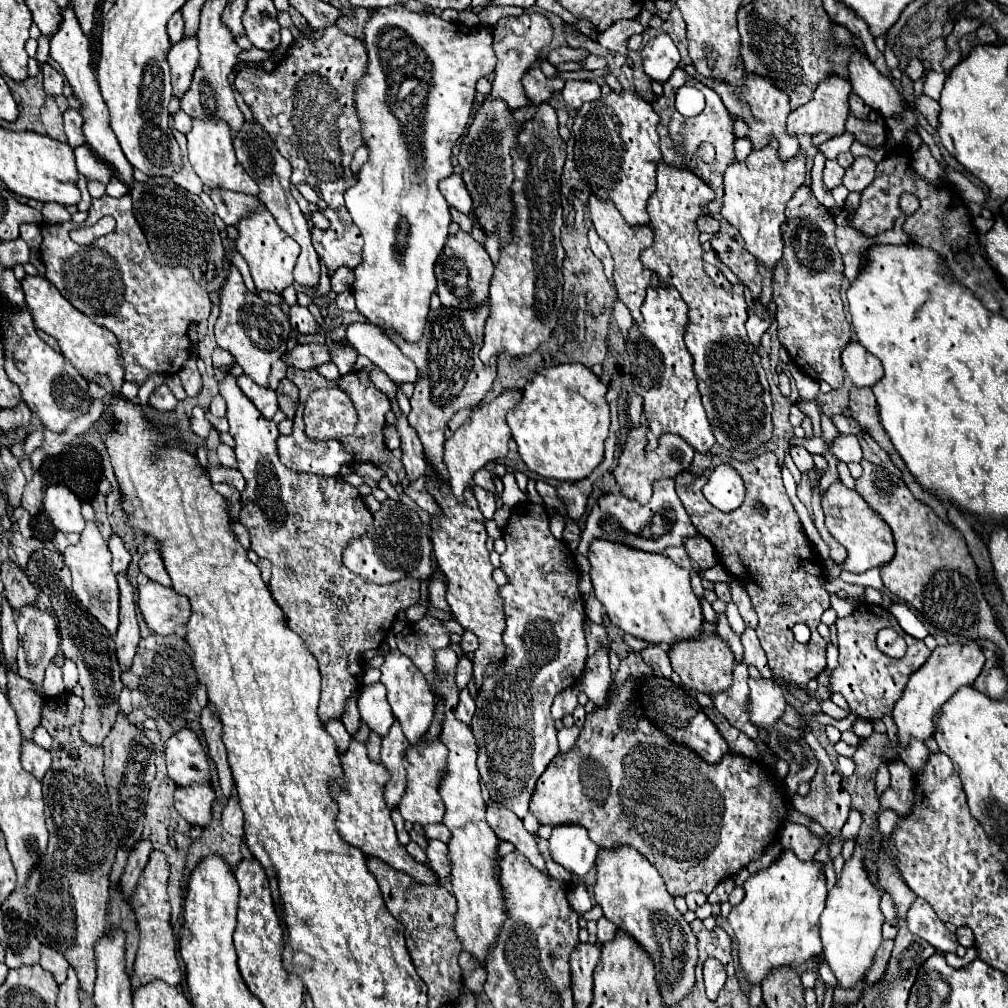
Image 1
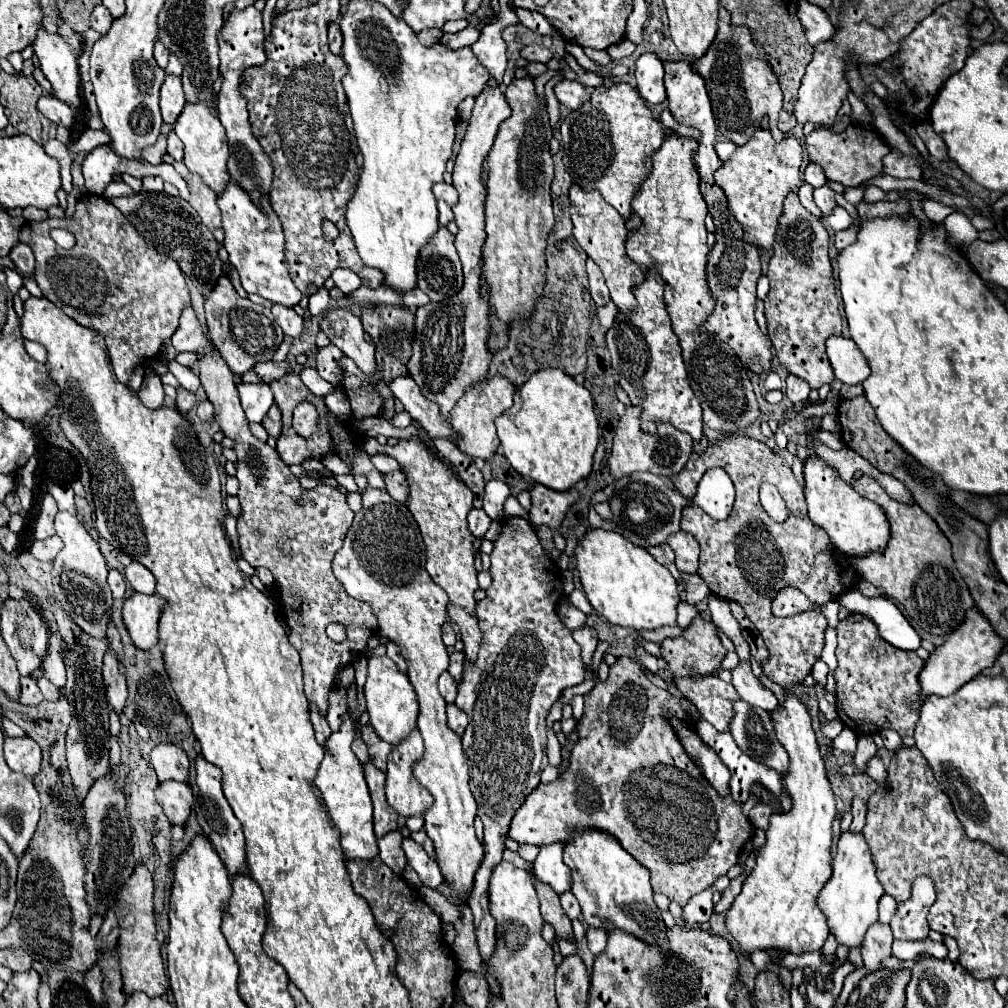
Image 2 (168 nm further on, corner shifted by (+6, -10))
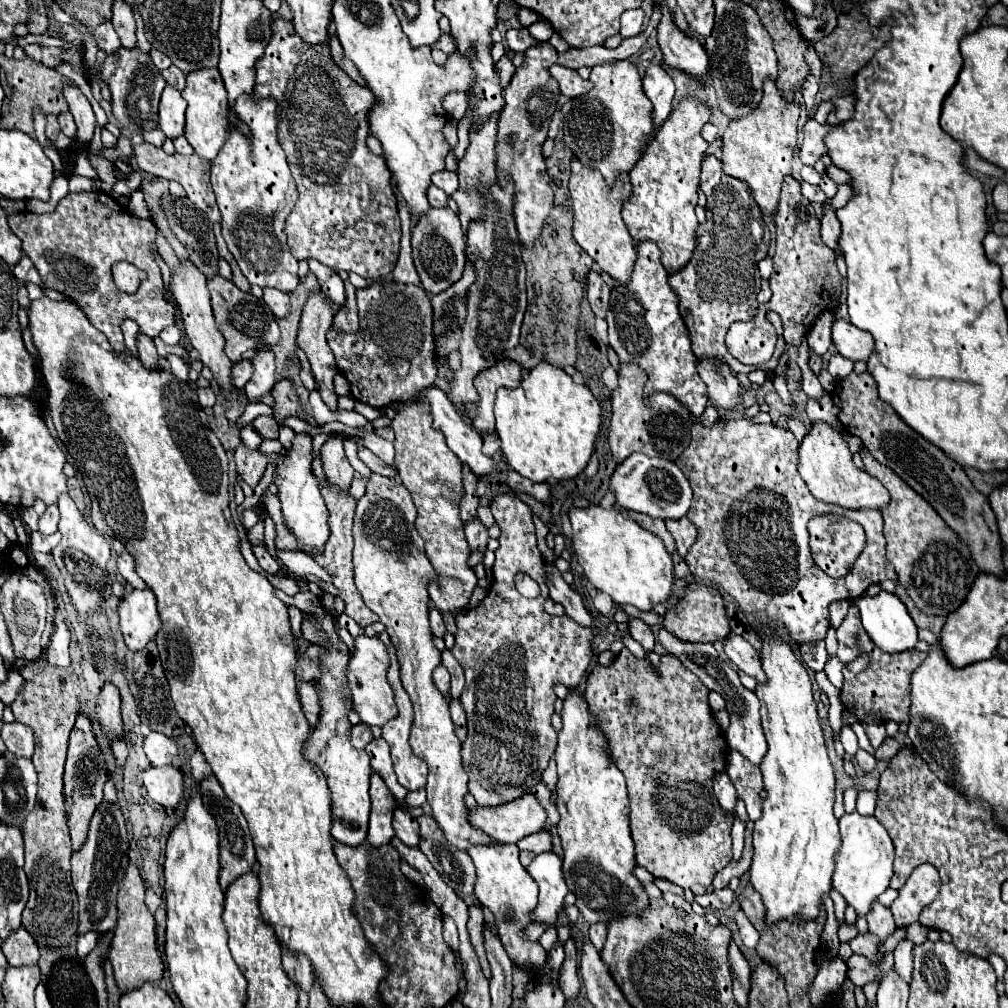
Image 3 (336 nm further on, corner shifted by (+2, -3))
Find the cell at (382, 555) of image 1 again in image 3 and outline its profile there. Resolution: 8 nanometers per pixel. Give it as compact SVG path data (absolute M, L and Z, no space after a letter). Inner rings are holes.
M372 473L368 483L366 483L366 495L358 501L356 515L354 515L354 527L352 527L352 533L354 533L354 559L352 559L354 561L354 579L356 579L356 587L358 587L362 601L366 603L368 609L372 609L380 617L380 623L386 625L386 631L388 631L388 635L398 651L400 679L402 679L406 693L412 699L412 705L414 705L414 729L410 733L410 747L418 759L428 763L428 769L430 769L426 793L428 793L428 803L432 807L432 817L436 819L438 827L442 829L442 833L450 845L454 845L460 851L468 851L474 845L488 845L488 843L496 845L498 841L490 841L490 837L486 837L486 833L480 833L480 829L474 829L474 825L468 825L470 809L466 807L466 801L464 801L464 797L468 795L468 775L466 775L464 765L462 765L462 755L460 755L462 745L454 733L454 725L452 725L452 719L448 713L448 699L442 693L438 693L438 687L434 685L434 679L432 679L434 669L442 663L442 653L434 645L434 635L432 635L430 623L428 623L428 611L430 611L428 583L436 577L436 573L434 573L434 567L430 565L430 561L426 559L424 539L416 531L414 521L416 521L416 507L412 503L408 489L396 479L388 479L388 477Z

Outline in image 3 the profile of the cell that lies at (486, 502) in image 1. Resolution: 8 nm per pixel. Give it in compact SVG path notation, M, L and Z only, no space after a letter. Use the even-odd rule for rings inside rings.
M472 517L468 523L466 523L466 529L464 529L464 533L466 533L466 541L470 543L470 547L472 547L472 551L474 549L486 549L486 541L488 541L488 529L486 529L486 525L482 525L482 521L478 519L478 517Z

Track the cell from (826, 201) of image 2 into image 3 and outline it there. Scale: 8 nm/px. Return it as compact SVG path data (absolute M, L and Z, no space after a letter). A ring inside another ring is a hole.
M824 209L824 215L822 215L822 241L830 247L830 249L836 249L838 247L838 237L840 237L840 221L836 217L836 209L830 211L830 209Z

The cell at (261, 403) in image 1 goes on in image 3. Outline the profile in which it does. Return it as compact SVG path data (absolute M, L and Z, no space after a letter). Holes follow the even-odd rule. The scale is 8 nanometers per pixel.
M270 349L260 351L254 355L254 375L252 379L244 385L244 391L252 403L260 403L264 395L272 391L276 383L274 375L274 353Z

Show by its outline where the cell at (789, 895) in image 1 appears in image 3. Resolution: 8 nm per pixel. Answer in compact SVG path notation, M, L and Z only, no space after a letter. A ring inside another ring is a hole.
M766 637L762 641L762 669L768 683L758 685L756 695L762 705L762 727L768 739L768 753L760 763L768 797L764 799L762 817L754 827L750 885L762 897L766 907L764 921L768 925L784 919L808 923L824 911L824 895L832 891L834 857L838 845L842 845L838 819L832 811L836 779L806 669L794 657L788 643L778 639L766 643Z

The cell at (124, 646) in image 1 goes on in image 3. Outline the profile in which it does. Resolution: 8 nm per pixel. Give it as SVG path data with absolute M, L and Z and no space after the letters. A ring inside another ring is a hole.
M106 683L98 697L98 721L102 723L108 739L122 735L122 713L120 713L120 691L114 683Z

